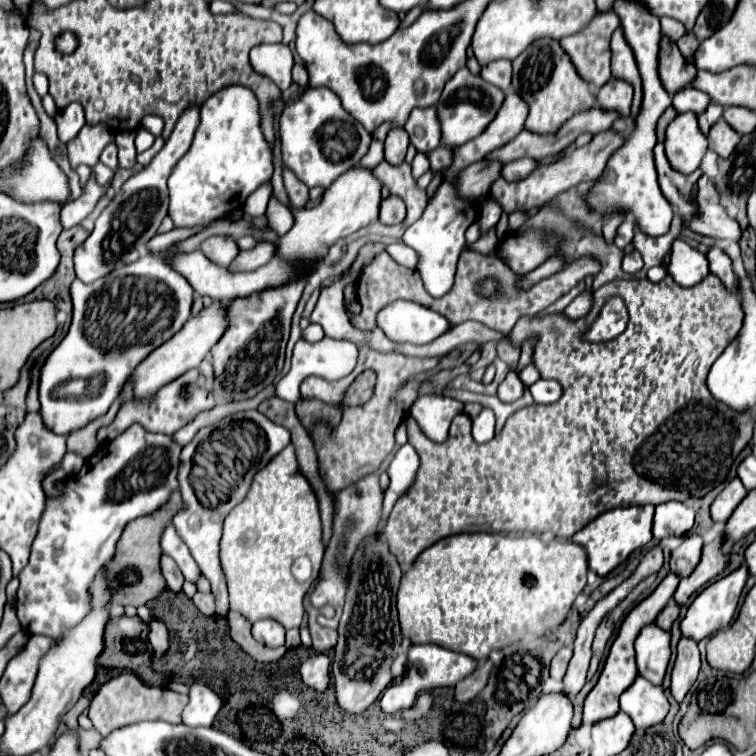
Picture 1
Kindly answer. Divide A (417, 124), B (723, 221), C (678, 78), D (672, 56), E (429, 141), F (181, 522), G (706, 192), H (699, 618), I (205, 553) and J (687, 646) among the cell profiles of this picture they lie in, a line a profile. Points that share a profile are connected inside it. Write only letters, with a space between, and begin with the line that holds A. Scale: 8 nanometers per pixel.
A E
B G
C D
F I
H
J

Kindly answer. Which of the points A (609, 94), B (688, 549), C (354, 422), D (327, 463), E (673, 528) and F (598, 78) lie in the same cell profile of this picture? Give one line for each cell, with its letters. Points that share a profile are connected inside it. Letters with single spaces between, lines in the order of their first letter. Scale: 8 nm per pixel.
A
B
C D
E
F

